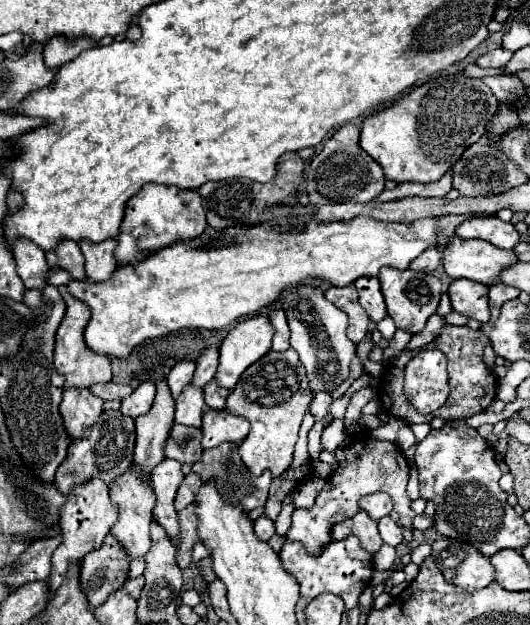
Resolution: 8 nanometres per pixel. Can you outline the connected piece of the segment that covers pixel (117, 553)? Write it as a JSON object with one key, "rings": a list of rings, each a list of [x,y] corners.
{"rings":[[[109,533],[99,549],[89,551],[81,561],[81,587],[91,603],[99,607],[101,601],[123,587],[129,573],[129,555],[117,539]]]}

